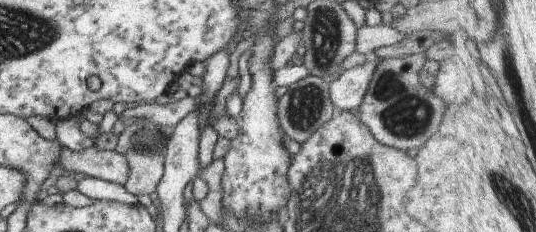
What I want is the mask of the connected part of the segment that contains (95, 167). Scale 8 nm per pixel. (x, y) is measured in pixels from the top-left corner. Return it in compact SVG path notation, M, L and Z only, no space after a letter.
M94 144L80 150L80 153L60 145L60 157L54 167L58 171L72 171L122 186L128 177L128 164L123 154L114 149L97 149Z

